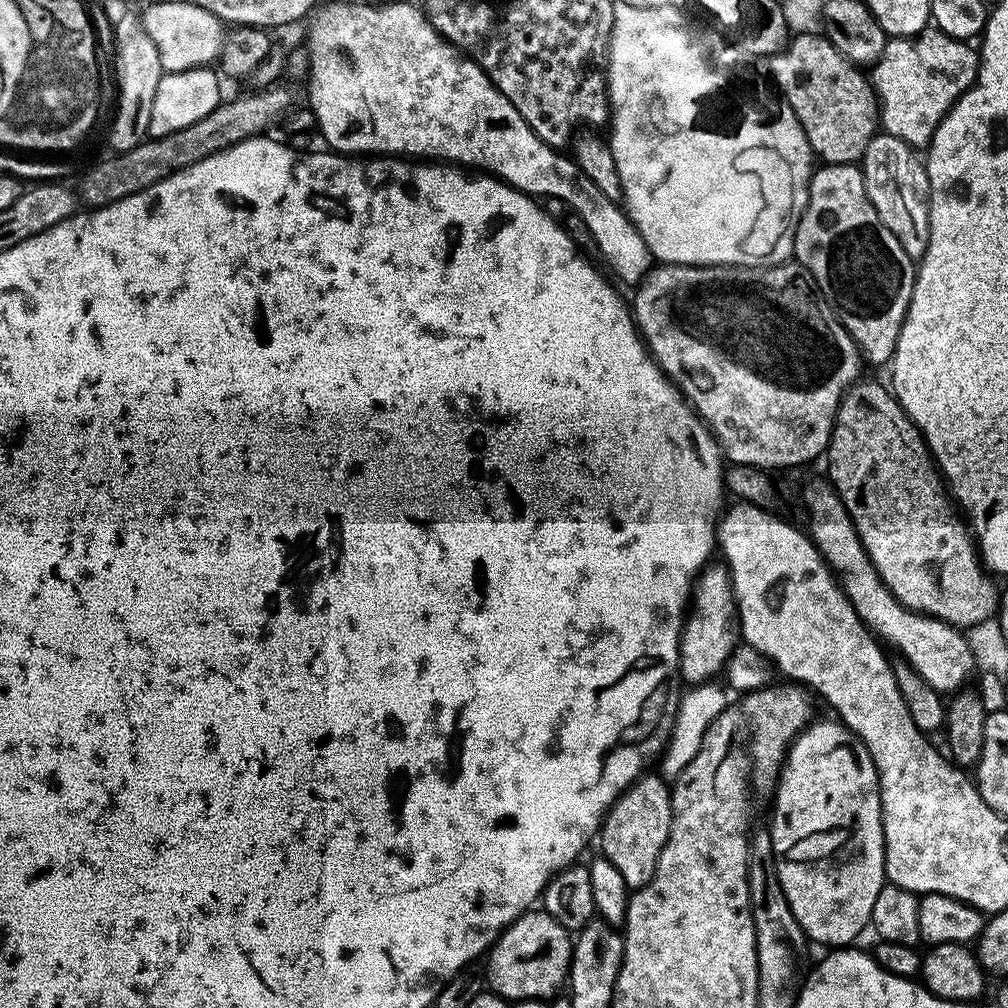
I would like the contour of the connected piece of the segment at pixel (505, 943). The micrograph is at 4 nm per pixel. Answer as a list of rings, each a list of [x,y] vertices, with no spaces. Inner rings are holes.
[[[526,910],[523,912],[517,920],[515,920],[514,923],[508,925],[507,928],[504,929],[503,932],[501,932],[500,936],[496,939],[496,943],[492,945],[491,948],[488,949],[486,953],[486,961],[488,960],[488,980],[486,976],[486,984],[489,989],[495,995],[503,998],[505,1001],[511,1002],[519,1002],[522,1000],[534,1000],[539,998],[552,998],[557,995],[557,992],[560,990],[558,989],[560,986],[560,983],[562,985],[565,983],[565,980],[567,979],[568,973],[569,973],[569,967],[570,963],[572,961],[572,951],[573,951],[573,937],[570,935],[569,929],[564,928],[557,920],[555,920],[550,913],[543,911],[543,910],[537,910],[537,912],[532,912],[536,910]]]

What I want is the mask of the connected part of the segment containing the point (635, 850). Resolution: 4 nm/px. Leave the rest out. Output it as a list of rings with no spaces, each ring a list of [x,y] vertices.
[[[641,775],[639,780],[633,781],[617,796],[598,833],[599,851],[607,860],[614,862],[618,874],[622,874],[632,890],[646,886],[650,878],[654,878],[662,846],[666,846],[672,825],[672,793],[669,785],[659,775],[648,775]]]

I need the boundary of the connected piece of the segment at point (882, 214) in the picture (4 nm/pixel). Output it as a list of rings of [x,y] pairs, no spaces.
[[[877,134],[866,146],[862,157],[866,194],[870,198],[870,202],[874,202],[874,210],[878,210],[878,218],[882,218],[882,222],[886,222],[886,230],[890,230],[894,234],[894,238],[898,238],[898,242],[902,242],[902,250],[906,250],[906,254],[913,262],[918,262],[923,258],[928,245],[928,205],[926,203],[928,174],[921,157],[919,160],[916,156],[919,155],[909,144],[887,134]]]

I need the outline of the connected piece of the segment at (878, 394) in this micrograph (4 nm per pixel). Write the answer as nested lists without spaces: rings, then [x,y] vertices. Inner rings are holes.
[[[864,379],[853,381],[836,411],[832,436],[826,449],[829,481],[851,514],[860,540],[884,584],[898,600],[912,611],[938,617],[968,630],[997,613],[998,591],[984,573],[965,523],[947,514],[950,500],[919,429],[885,385]]]

